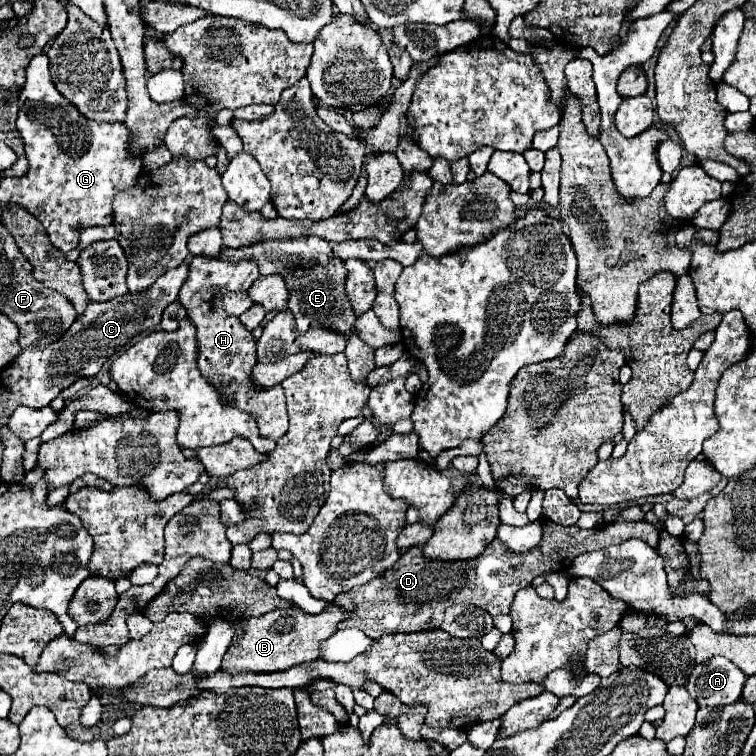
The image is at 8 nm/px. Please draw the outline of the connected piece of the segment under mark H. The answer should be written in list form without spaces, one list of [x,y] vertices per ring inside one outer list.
[[[194,257],[190,263],[190,275],[184,281],[178,301],[188,311],[190,321],[198,331],[198,369],[206,375],[214,385],[224,385],[234,407],[254,413],[258,421],[258,429],[262,437],[280,439],[288,429],[288,415],[286,415],[286,401],[284,389],[276,385],[274,389],[264,389],[262,393],[254,393],[250,389],[250,369],[258,363],[256,361],[256,341],[250,331],[234,315],[226,315],[222,307],[222,293],[226,291],[240,291],[250,289],[250,285],[260,277],[258,265],[252,261],[242,261],[238,265],[228,265],[226,261]]]

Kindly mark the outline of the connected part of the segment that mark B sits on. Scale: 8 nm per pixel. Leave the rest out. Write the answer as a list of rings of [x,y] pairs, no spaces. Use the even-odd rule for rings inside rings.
[[[328,603],[324,611],[318,615],[310,615],[300,607],[290,607],[290,609],[274,609],[272,613],[260,617],[250,617],[244,621],[246,633],[240,639],[240,643],[228,647],[226,657],[222,661],[222,669],[226,669],[228,673],[242,673],[242,671],[272,673],[280,669],[290,669],[294,665],[300,665],[302,661],[320,659],[320,643],[326,641],[330,635],[334,635],[338,631],[338,623],[348,617],[350,613],[346,613],[346,609],[334,603]]]

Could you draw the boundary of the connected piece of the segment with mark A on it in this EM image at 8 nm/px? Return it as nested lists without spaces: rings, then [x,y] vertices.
[[[712,657],[692,669],[686,689],[698,701],[698,705],[718,707],[734,703],[742,695],[746,675],[726,657]]]

